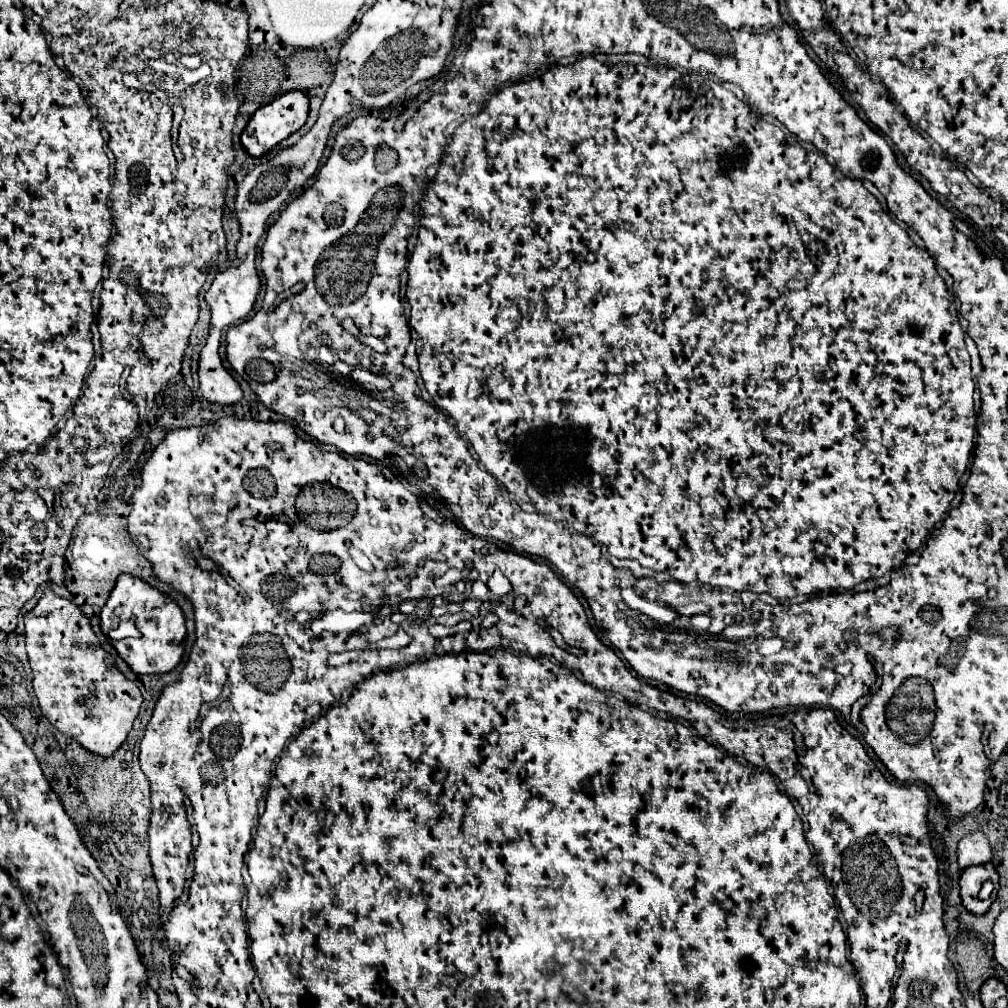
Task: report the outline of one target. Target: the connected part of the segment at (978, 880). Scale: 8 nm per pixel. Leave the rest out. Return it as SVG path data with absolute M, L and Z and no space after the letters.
M992 863L986 865L976 865L976 867L968 867L962 871L960 877L960 897L962 897L962 905L968 913L972 915L984 915L988 911L988 907L992 905L992 899L978 899L978 893L982 889L982 883L990 879L990 881L998 881L998 873L994 869Z

